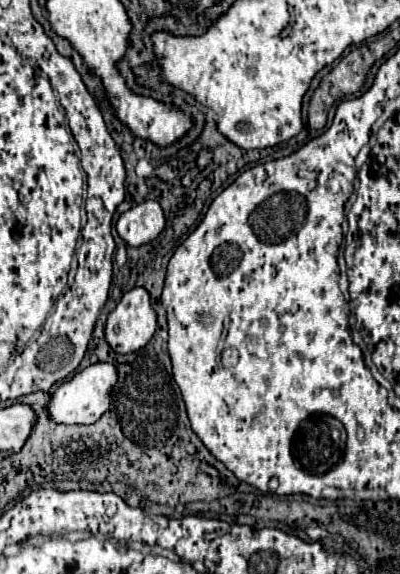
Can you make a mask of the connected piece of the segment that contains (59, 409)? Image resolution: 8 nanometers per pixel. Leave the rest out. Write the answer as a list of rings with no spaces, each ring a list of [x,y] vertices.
[[[97,362],[77,372],[71,380],[63,382],[49,398],[47,412],[49,412],[51,422],[55,424],[93,424],[97,422],[103,416],[103,412],[109,408],[111,390],[115,382],[117,382],[115,366],[107,362]]]

